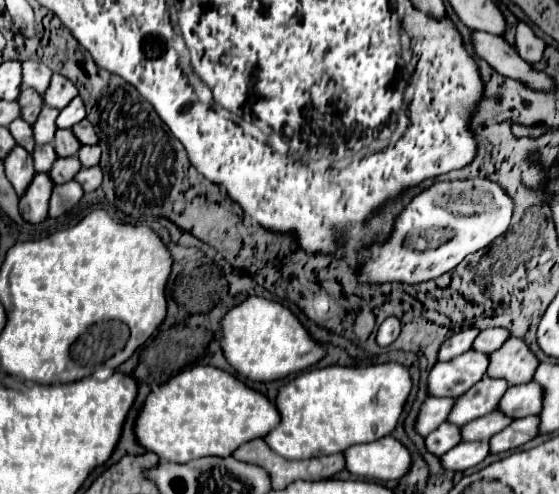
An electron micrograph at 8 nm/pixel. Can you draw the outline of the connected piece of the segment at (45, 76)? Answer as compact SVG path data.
M27 60L21 66L23 66L23 88L33 88L39 94L43 94L45 88L49 86L53 72L43 62Z

